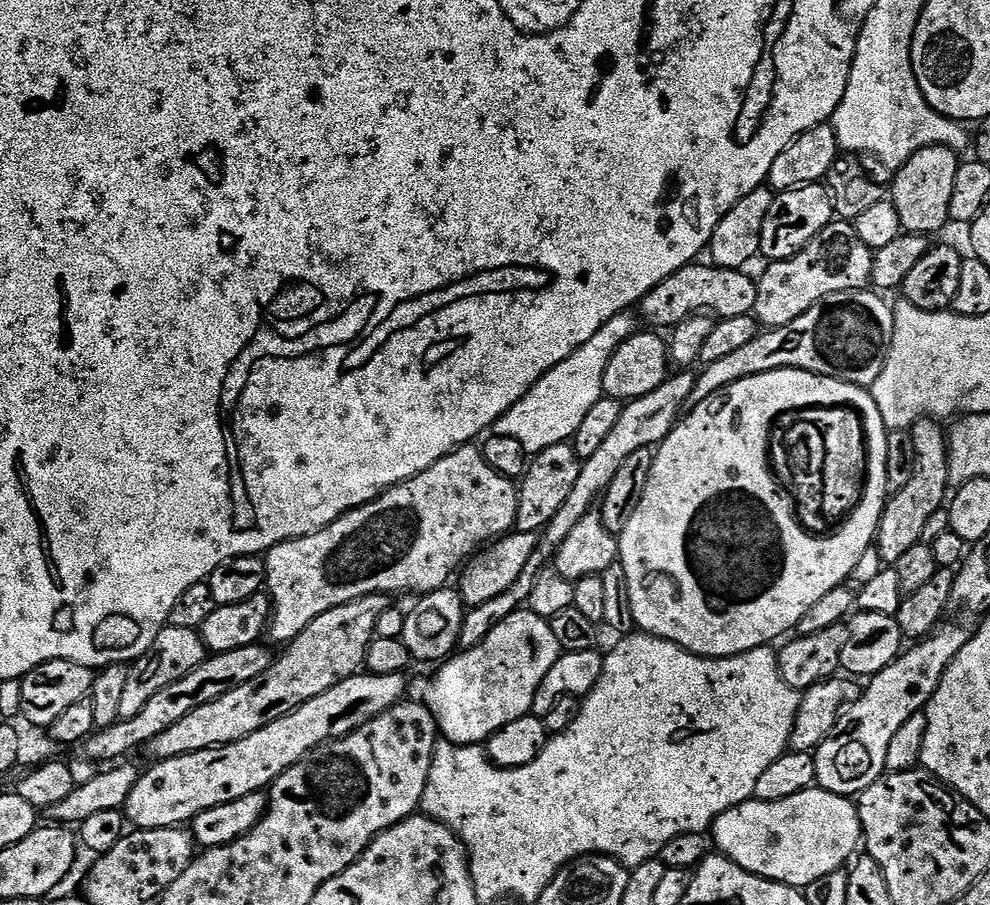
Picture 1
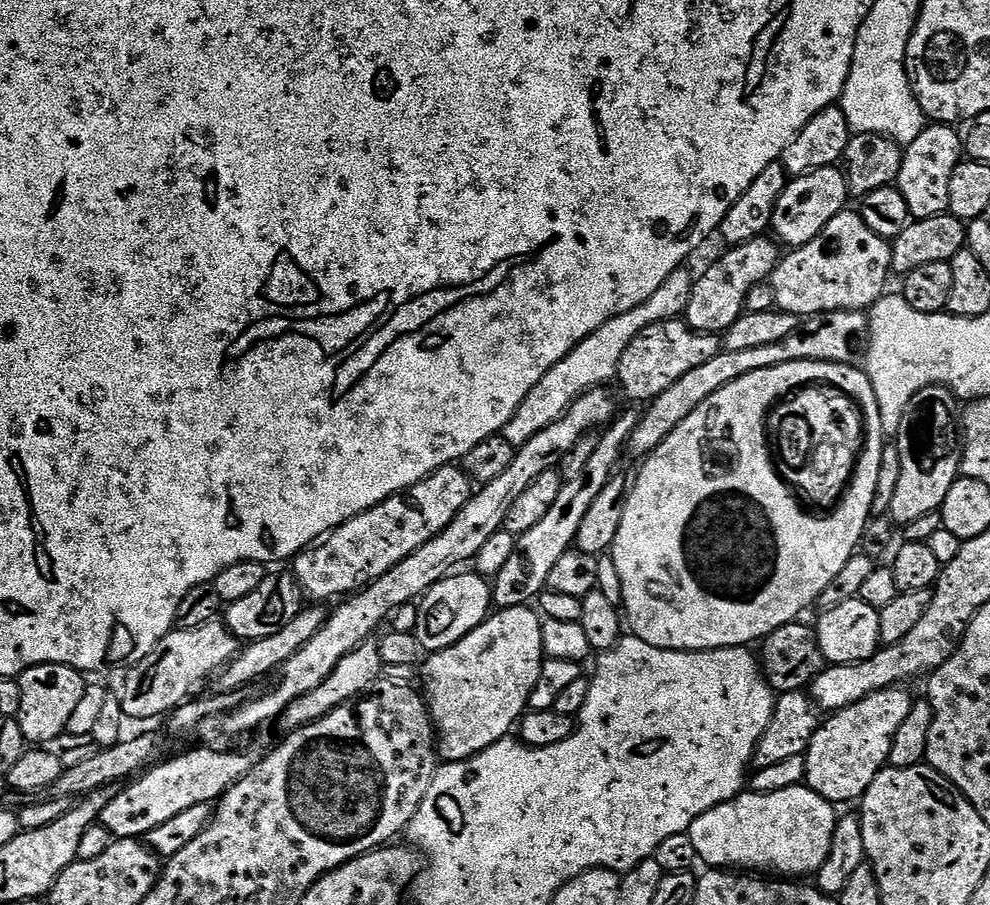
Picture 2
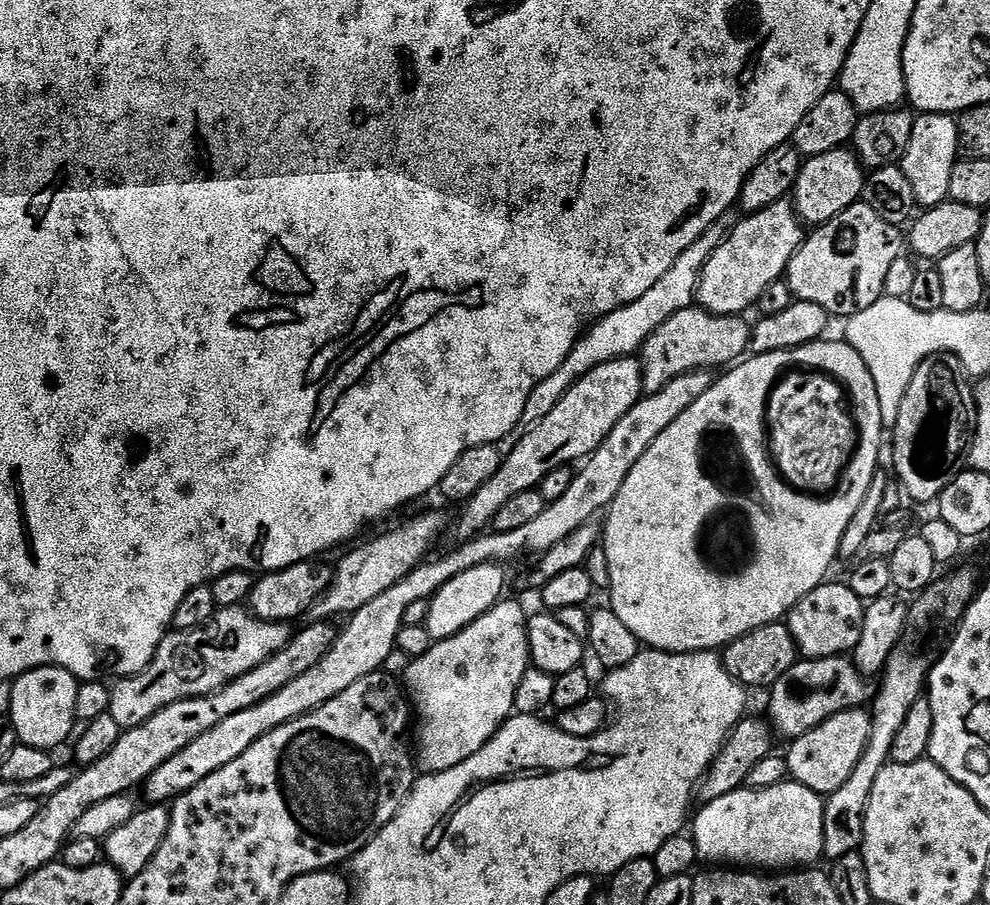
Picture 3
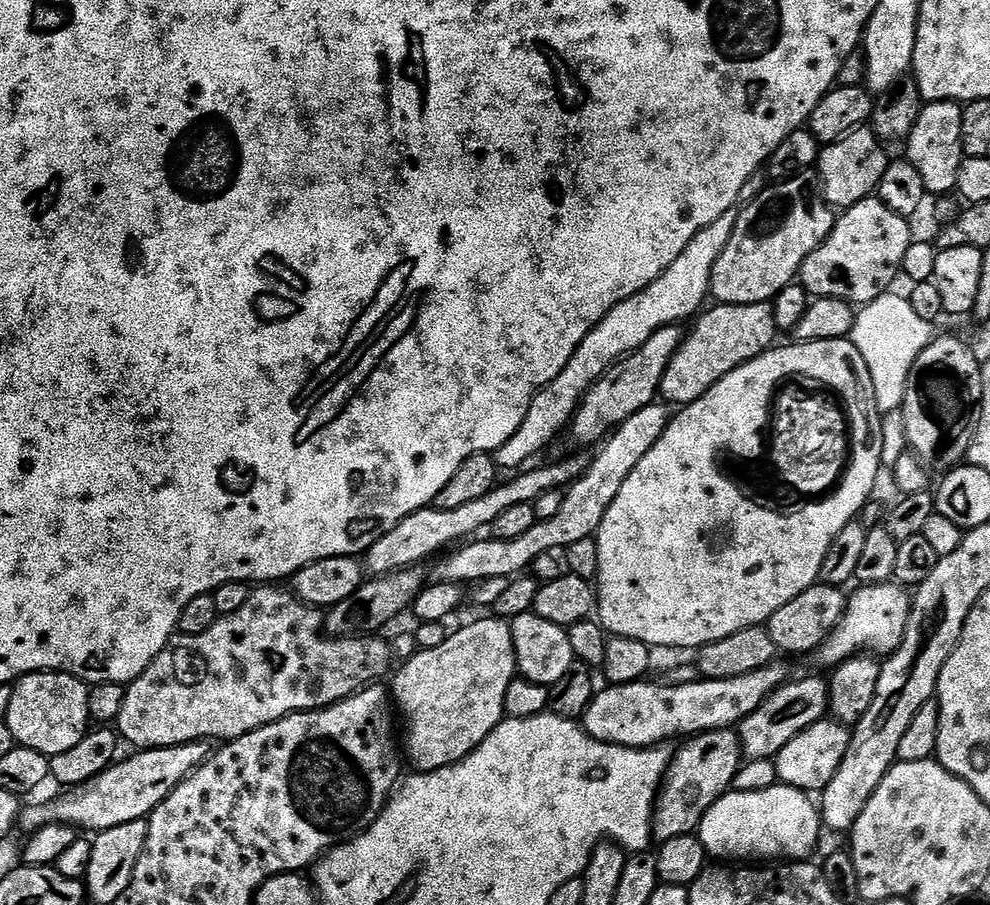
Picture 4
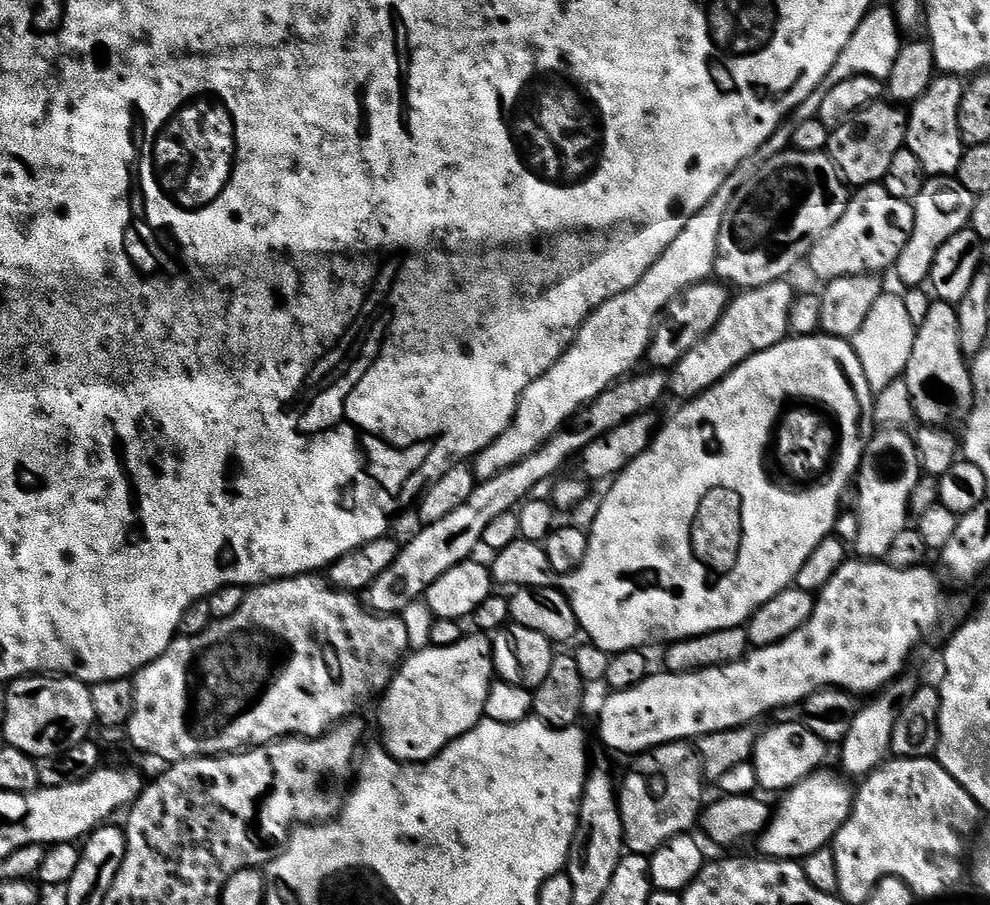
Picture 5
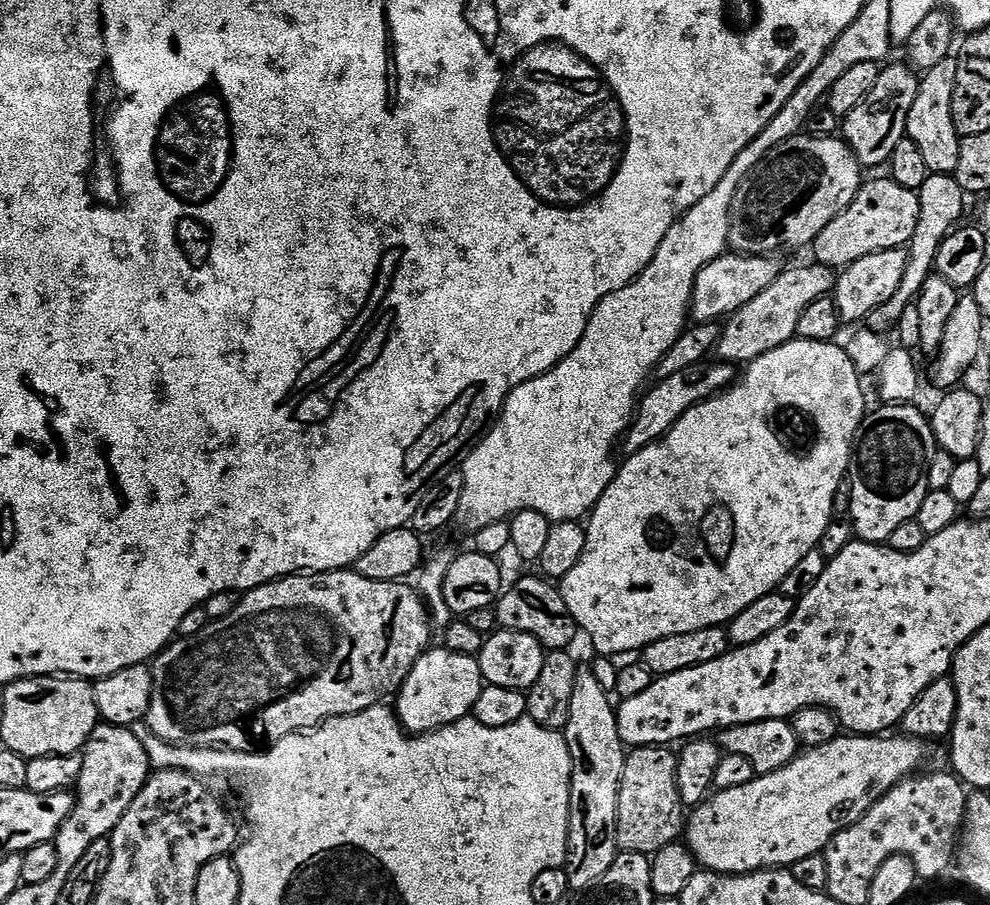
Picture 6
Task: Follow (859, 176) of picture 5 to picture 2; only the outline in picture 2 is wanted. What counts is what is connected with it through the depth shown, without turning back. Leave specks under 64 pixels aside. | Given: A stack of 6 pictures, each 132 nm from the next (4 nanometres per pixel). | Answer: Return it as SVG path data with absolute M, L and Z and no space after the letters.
M836 166L819 168L804 176L789 179L788 185L782 190L782 198L778 198L778 206L774 206L771 231L775 239L781 245L788 244L789 249L809 244L814 238L818 238L818 234L822 234L824 227L839 212L849 207L848 196L850 197L848 179Z

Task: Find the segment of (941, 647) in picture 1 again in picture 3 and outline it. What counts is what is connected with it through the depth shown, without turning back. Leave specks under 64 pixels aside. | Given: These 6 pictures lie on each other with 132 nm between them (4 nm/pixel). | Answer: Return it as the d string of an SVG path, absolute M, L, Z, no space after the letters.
M849 710L834 714L814 730L802 734L787 746L788 776L795 783L821 794L837 792L853 773L868 743L872 717L864 710Z

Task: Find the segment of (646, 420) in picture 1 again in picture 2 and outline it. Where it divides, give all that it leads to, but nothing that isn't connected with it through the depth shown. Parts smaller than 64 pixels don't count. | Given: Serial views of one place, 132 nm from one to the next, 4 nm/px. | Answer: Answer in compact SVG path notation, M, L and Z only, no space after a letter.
M621 411L616 419L603 429L604 437L601 435L597 439L594 454L586 461L586 467L575 478L564 481L562 490L558 490L554 506L550 506L550 514L546 514L546 518L542 518L538 526L516 537L516 545L510 554L510 559L494 577L492 603L497 609L531 605L540 593L547 589L551 568L558 563L558 558L562 558L562 554L569 552L575 545L578 526L582 526L586 510L590 510L594 498L602 494L602 490L617 471L616 463L619 462L620 455L625 455L628 439L636 428L637 419L637 413Z

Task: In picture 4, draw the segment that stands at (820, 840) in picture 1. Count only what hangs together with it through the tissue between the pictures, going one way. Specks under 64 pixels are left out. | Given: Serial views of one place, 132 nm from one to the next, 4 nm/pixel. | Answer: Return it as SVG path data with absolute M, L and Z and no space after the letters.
M776 783L773 788L767 788L766 790L758 790L757 792L734 792L727 791L719 800L715 800L714 803L706 810L706 814L702 818L698 829L698 835L705 853L709 857L712 856L776 856L772 858L808 858L812 851L816 848L816 843L820 840L820 832L822 833L822 821L820 819L820 813L817 805L814 803L813 797L807 792L800 792L797 788L792 788L788 784Z

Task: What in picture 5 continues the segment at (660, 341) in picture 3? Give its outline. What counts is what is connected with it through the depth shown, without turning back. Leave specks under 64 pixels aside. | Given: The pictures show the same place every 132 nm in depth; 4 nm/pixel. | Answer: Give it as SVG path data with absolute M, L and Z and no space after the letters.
M787 279L776 280L761 288L750 288L739 293L722 314L718 326L682 358L670 372L671 395L691 398L701 396L708 388L713 388L722 378L726 378L739 364L746 362L762 350L778 346L789 335L790 312L797 293L792 292Z

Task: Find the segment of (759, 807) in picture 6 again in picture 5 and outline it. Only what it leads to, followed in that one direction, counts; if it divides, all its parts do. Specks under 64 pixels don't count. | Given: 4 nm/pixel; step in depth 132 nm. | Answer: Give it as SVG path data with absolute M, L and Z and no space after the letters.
M828 771L815 772L798 786L783 793L781 800L784 801L774 808L767 828L758 837L761 848L759 851L765 857L800 862L805 856L814 854L814 850L829 847L836 839L838 830L847 822L852 812L854 792L844 785L845 777L839 771Z

